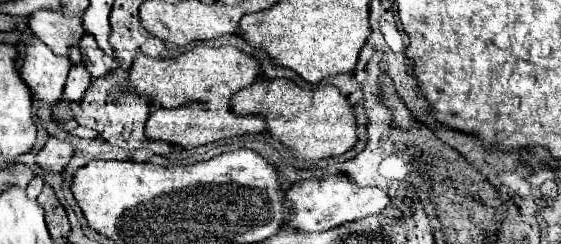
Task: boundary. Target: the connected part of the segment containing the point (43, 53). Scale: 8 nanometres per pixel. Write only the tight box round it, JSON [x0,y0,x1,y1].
[21,36,71,106]

